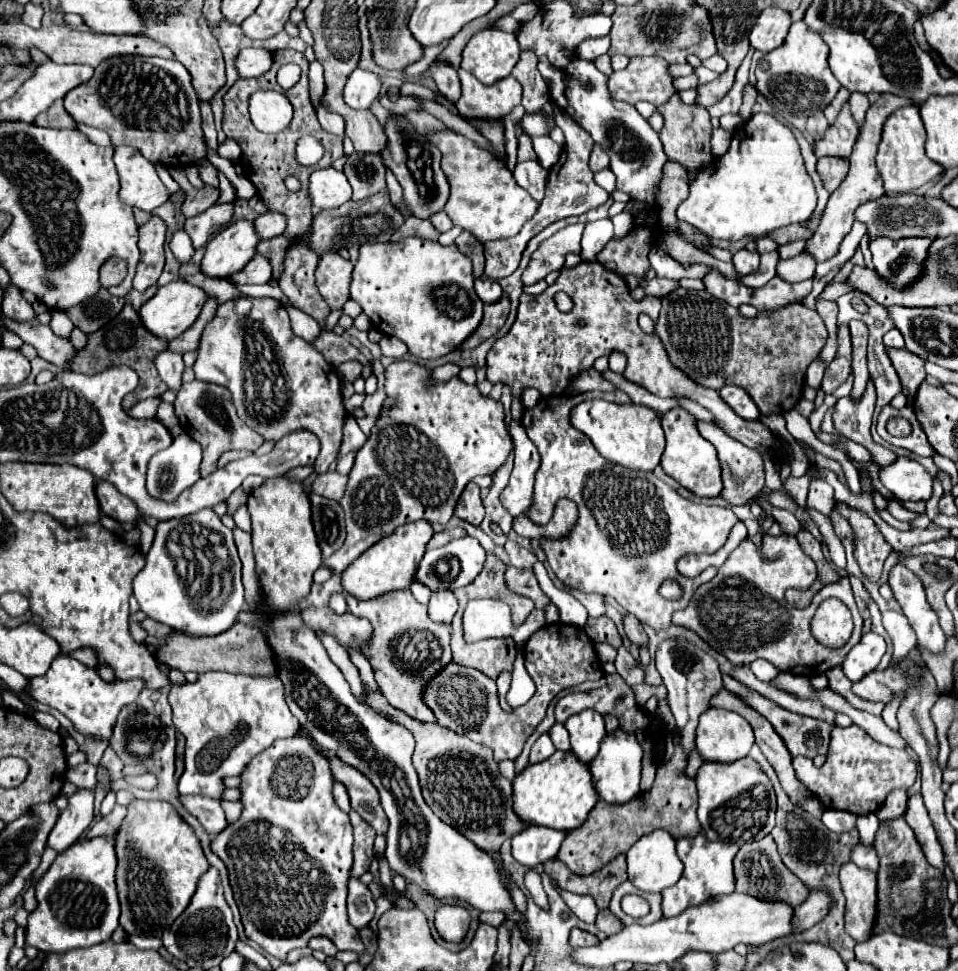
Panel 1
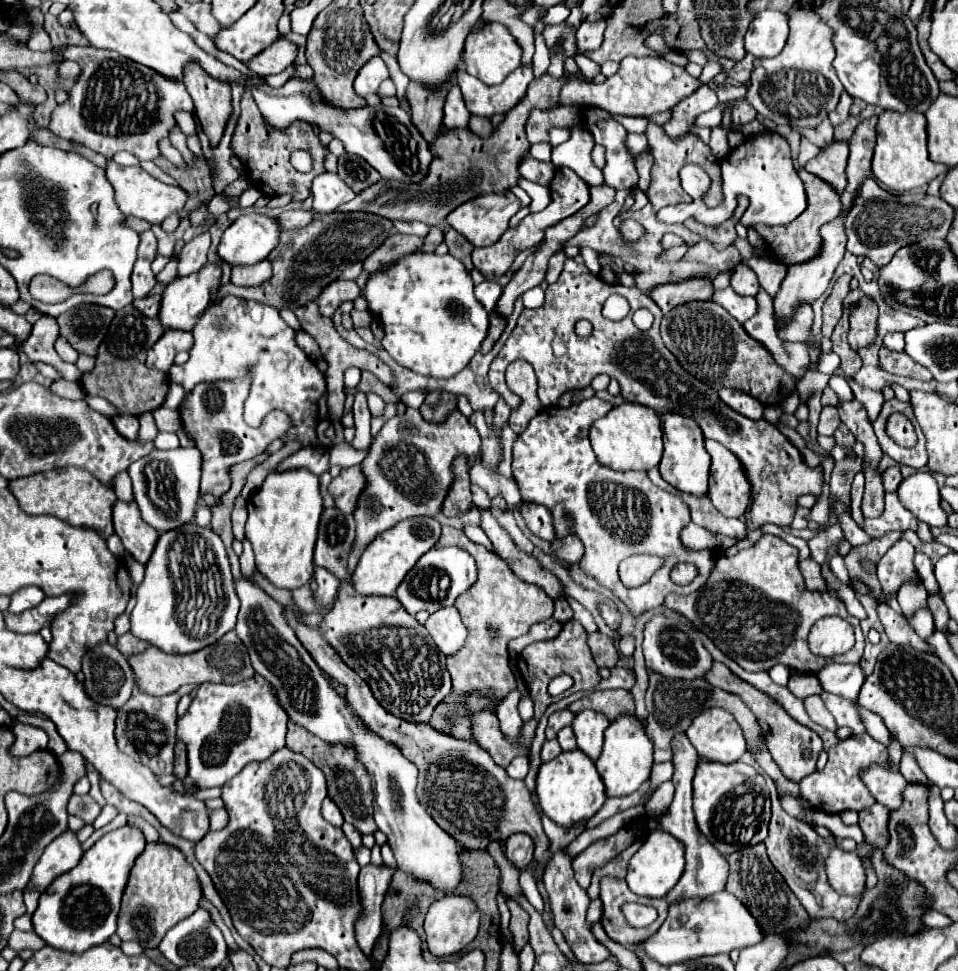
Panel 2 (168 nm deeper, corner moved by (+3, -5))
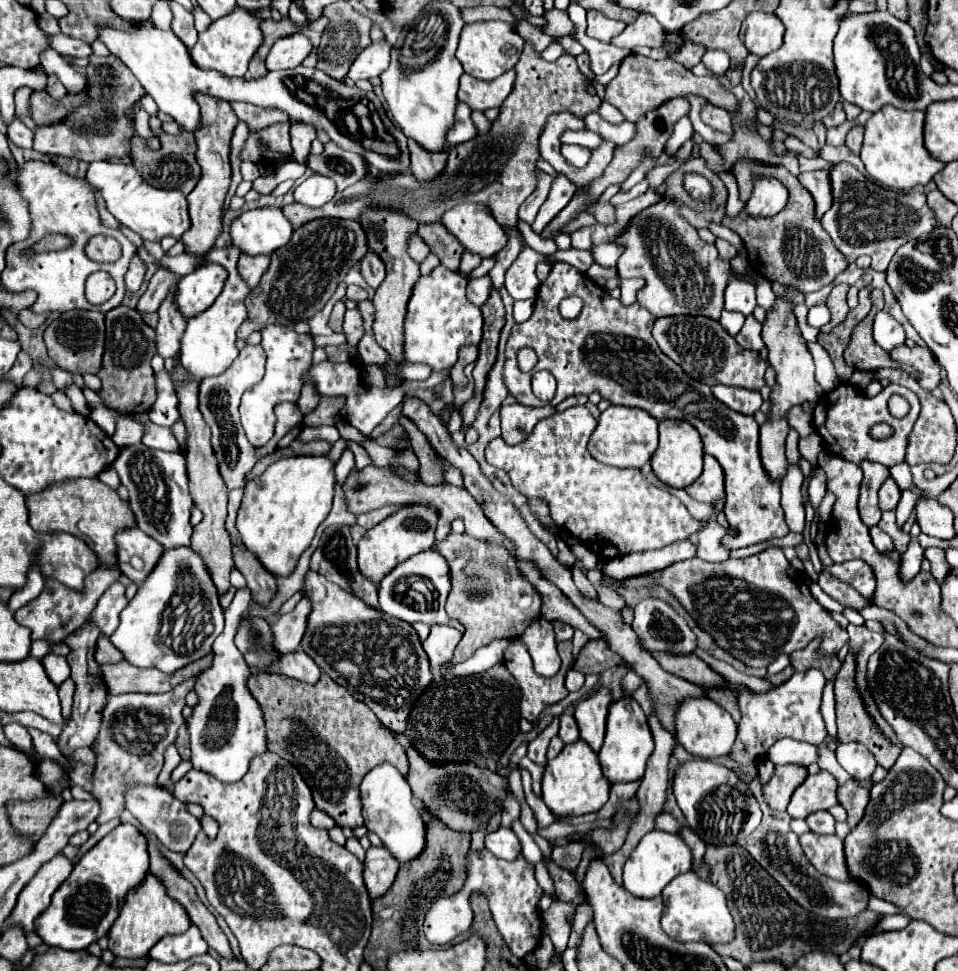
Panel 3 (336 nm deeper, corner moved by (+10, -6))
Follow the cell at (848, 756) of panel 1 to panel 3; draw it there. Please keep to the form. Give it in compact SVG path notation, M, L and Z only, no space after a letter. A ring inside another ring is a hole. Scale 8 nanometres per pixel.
M821 770L813 776L807 776L805 782L793 792L787 812L793 818L807 818L811 812L829 810L837 806L837 780L833 774Z

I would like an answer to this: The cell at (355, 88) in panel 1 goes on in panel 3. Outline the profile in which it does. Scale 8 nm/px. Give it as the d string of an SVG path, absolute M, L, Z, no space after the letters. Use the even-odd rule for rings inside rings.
M379 42L379 44L371 44L367 46L353 62L351 70L349 70L349 78L353 82L365 78L373 78L373 76L381 76L381 72L389 66L389 50L391 44L389 42Z

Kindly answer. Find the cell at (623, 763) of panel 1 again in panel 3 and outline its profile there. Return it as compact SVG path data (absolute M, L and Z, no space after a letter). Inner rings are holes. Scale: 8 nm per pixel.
M621 698L619 702L611 704L607 716L607 732L605 742L599 750L599 762L603 768L603 776L611 784L627 784L643 778L645 764L649 754L653 752L653 736L647 724L647 718L641 706L633 698Z

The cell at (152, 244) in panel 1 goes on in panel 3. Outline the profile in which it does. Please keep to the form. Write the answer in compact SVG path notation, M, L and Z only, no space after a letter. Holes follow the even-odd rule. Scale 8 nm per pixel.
M135 254L135 256L131 258L129 270L127 270L127 274L125 274L125 286L127 286L127 292L137 292L137 290L139 290L145 272L147 272L145 262Z

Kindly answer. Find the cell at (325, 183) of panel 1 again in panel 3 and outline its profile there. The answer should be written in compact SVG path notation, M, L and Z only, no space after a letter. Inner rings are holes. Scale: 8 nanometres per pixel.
M313 174L307 178L303 184L295 188L295 202L311 206L311 208L321 208L329 200L333 200L337 188L331 178L325 178L321 174Z

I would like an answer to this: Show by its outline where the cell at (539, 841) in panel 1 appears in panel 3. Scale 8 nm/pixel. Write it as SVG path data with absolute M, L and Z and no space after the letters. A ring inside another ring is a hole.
M499 828L497 832L489 834L485 838L485 848L497 858L503 858L509 862L517 860L517 856L521 854L521 842L511 828Z

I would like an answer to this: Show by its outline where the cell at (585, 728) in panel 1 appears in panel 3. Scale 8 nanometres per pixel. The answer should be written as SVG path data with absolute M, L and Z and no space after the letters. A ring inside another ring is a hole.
M599 688L599 692L575 708L575 720L579 726L579 738L587 742L595 752L599 752L605 734L605 718L611 704L611 692L607 688Z

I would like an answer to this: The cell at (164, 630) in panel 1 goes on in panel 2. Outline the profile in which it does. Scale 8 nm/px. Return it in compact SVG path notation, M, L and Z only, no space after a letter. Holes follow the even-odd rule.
M132 633L120 635L116 641L116 647L124 657L130 657L130 655L136 655L136 653L142 653L144 649L148 649L148 645L136 641L136 637L132 637Z

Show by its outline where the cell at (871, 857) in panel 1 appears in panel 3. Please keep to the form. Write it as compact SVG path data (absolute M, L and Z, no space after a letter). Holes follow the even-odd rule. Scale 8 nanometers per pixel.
M813 812L805 820L807 820L811 832L835 834L835 818L829 812Z

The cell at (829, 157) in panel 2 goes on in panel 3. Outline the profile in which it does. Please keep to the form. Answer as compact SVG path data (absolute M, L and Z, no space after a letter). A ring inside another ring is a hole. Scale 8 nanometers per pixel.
M815 170L815 172L801 172L799 182L811 192L815 200L815 216L821 218L829 206L833 204L833 194L831 194L831 184L829 184L829 170Z

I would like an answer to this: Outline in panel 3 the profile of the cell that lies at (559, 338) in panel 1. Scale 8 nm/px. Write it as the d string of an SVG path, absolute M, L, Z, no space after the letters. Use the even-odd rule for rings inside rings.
M557 262L553 264L549 278L539 286L531 318L511 328L505 346L507 360L503 366L503 382L511 396L515 396L517 390L519 394L525 394L515 396L517 402L525 406L545 406L545 402L531 392L531 376L537 370L549 370L557 382L555 398L551 400L553 406L557 406L567 396L599 392L611 404L641 408L657 420L673 418L693 424L701 434L705 452L713 454L725 472L725 514L737 532L723 536L723 548L735 550L785 536L789 528L781 508L781 480L771 480L767 476L759 454L759 424L753 414L759 412L763 404L761 394L721 384L709 388L707 384L689 378L671 358L661 352L653 340L653 322L655 316L637 302L625 306L621 300L613 298L609 292L597 286L591 278L581 274L575 266ZM569 296L579 296L583 300L583 310L573 320L565 320L559 314L559 302ZM521 348L533 348L539 358L535 368L527 374L523 374L517 364L517 352Z

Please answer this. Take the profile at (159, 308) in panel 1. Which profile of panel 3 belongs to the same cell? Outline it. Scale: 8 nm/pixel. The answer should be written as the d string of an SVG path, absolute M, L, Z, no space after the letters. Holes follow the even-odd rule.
M207 264L183 276L175 290L177 310L183 314L183 318L193 318L195 314L207 310L221 292L225 278L227 270L219 264Z

